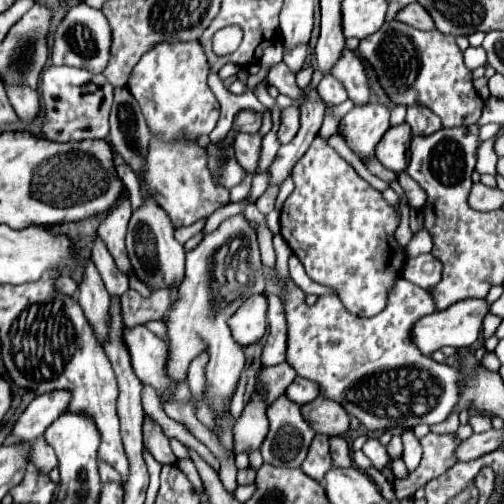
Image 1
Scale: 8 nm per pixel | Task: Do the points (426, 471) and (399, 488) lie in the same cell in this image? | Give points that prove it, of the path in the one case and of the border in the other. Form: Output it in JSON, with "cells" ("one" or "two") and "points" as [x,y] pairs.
{"cells":"one","points":[[414,483]]}

